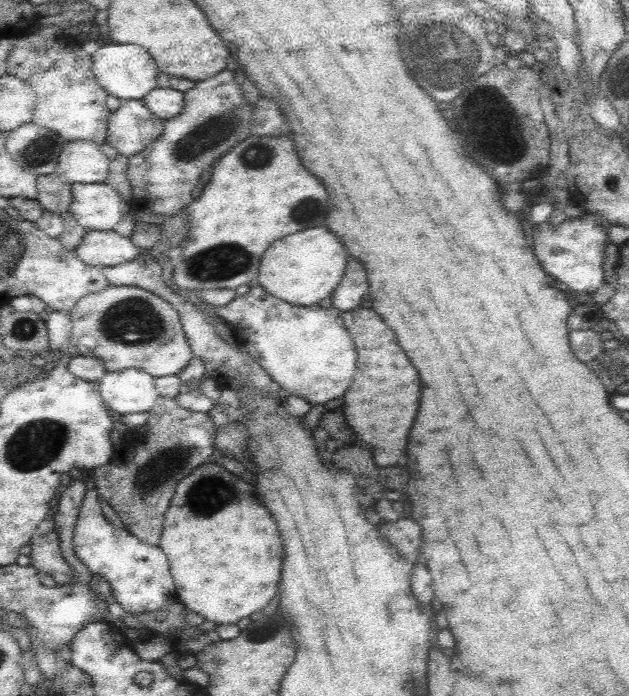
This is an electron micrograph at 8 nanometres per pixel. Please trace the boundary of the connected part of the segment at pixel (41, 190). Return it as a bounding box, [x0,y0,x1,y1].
[35,173,72,215]

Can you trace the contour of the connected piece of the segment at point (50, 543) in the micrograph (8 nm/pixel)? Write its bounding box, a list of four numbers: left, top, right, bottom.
[30,516,74,585]

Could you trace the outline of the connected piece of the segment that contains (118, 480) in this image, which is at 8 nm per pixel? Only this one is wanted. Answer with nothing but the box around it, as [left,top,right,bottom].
[92,396,217,546]

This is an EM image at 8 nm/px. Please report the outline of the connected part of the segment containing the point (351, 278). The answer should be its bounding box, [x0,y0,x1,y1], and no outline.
[328,256,368,312]

